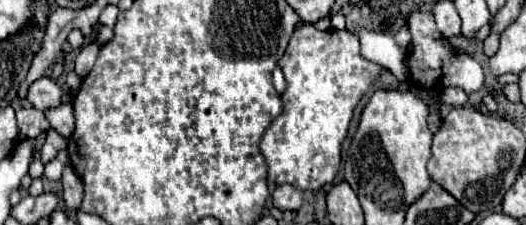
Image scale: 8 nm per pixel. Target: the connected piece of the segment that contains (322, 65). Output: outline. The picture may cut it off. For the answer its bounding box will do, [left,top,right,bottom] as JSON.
[260,25,382,191]

